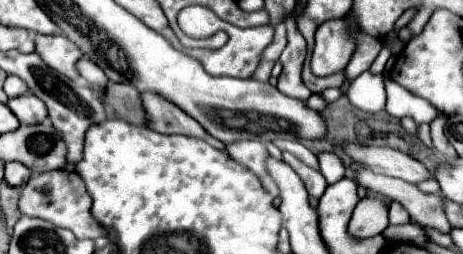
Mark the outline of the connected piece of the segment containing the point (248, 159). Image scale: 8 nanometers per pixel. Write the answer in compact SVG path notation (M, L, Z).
M238 140L238 142L234 142L234 144L226 144L226 152L228 152L234 160L246 164L246 166L262 180L264 188L266 188L274 198L278 196L278 186L274 184L274 180L272 180L272 176L270 176L270 172L268 172L268 168L266 168L268 150L266 150L264 142L260 142L260 140Z

